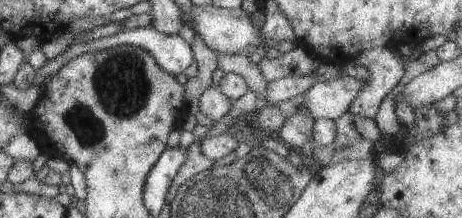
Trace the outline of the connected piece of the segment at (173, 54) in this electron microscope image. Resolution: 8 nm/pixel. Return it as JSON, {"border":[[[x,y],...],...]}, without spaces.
{"border":[[[151,25],[135,28],[129,31],[120,31],[119,33],[112,34],[107,37],[98,38],[97,40],[88,41],[86,43],[80,44],[70,44],[70,48],[64,49],[61,53],[57,54],[52,60],[44,61],[42,68],[40,67],[39,74],[41,78],[45,77],[47,74],[55,73],[65,62],[70,59],[86,53],[88,51],[101,51],[116,45],[134,45],[137,47],[142,47],[146,52],[149,52],[156,61],[156,64],[167,73],[171,75],[176,75],[182,72],[192,61],[193,55],[191,54],[191,47],[182,38],[177,35],[167,35],[166,33],[161,33],[155,31]]]}

